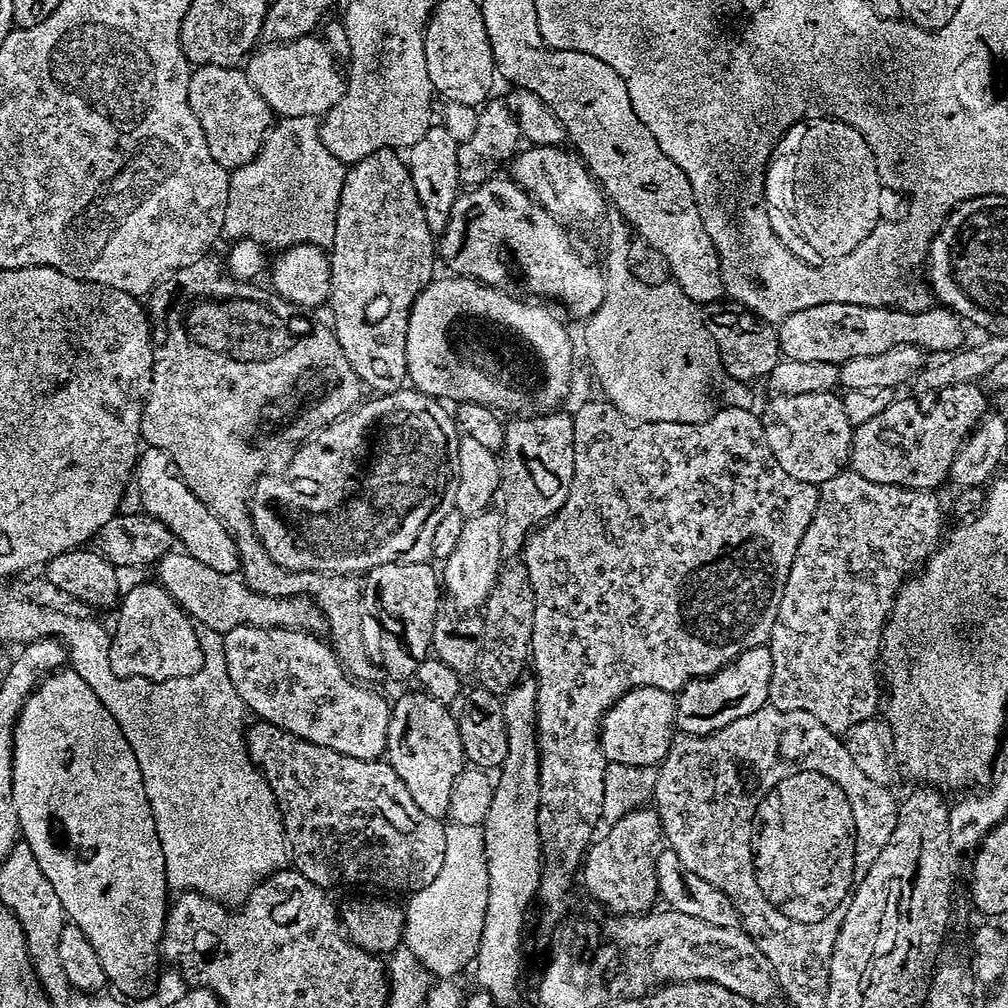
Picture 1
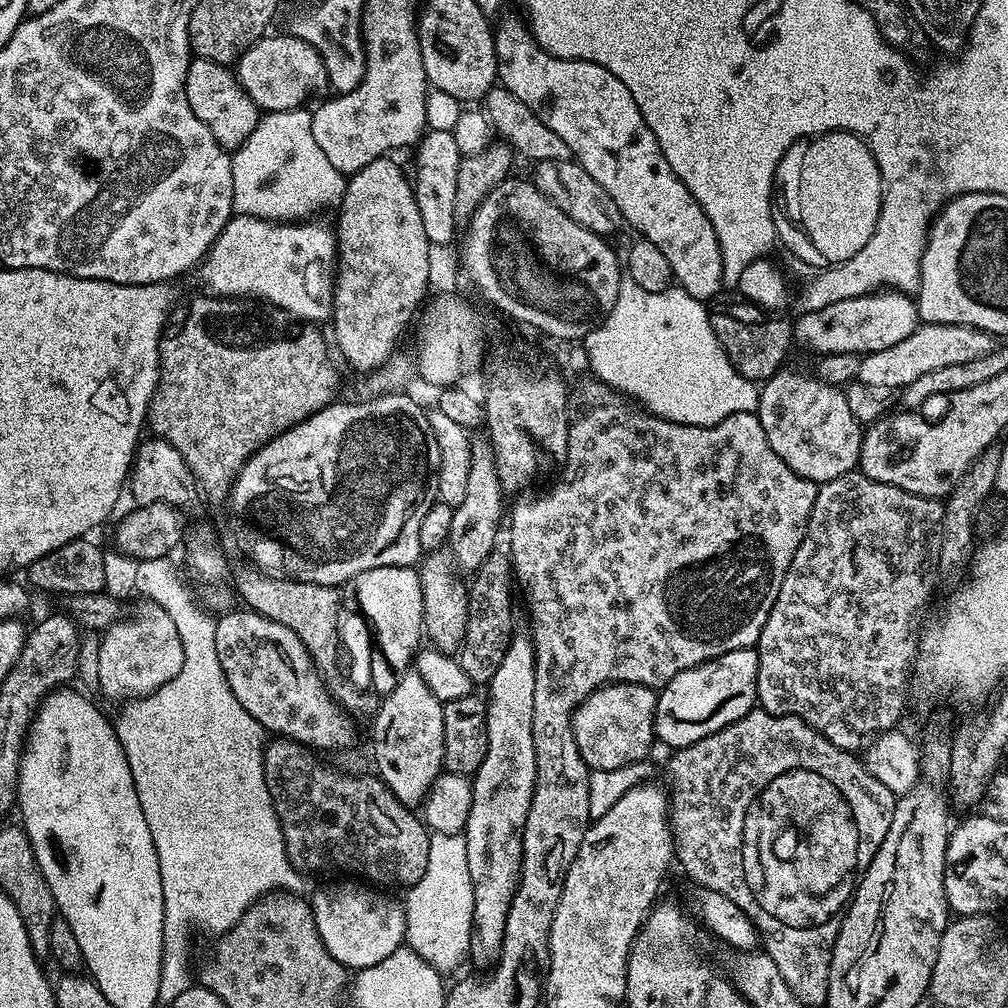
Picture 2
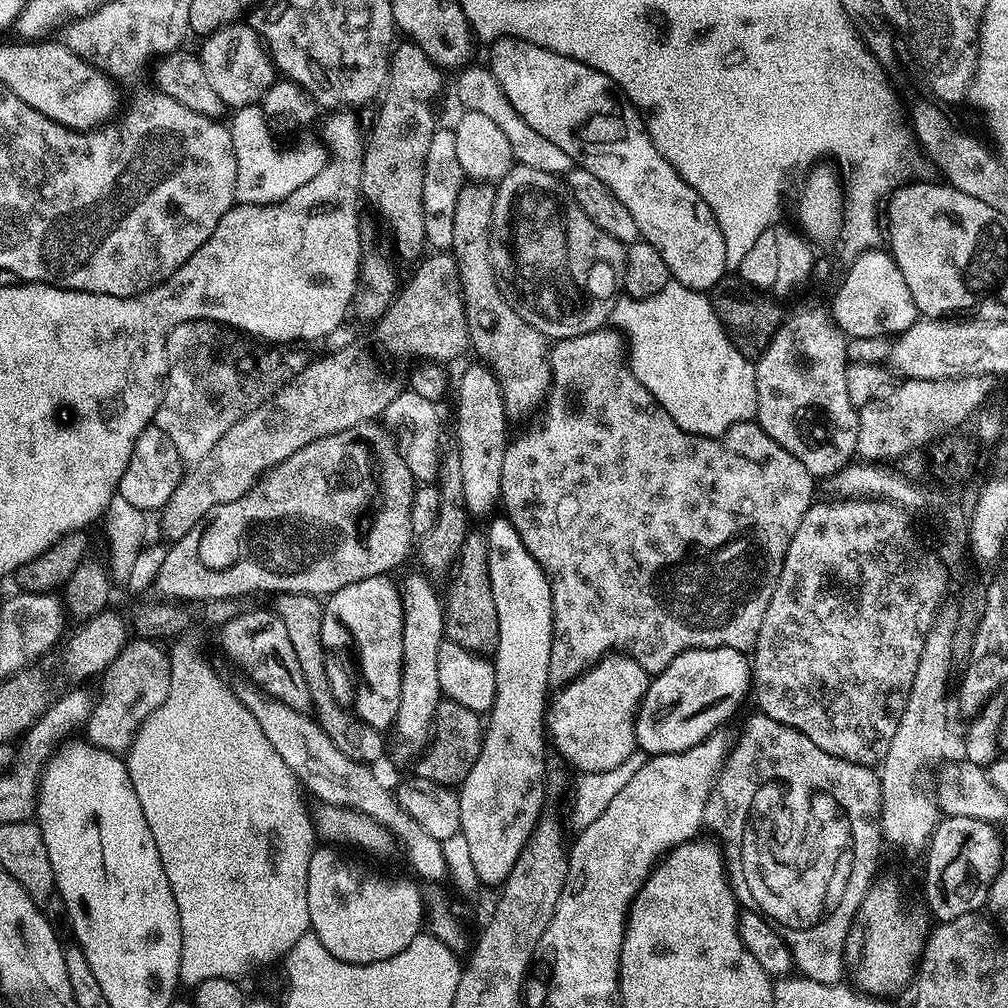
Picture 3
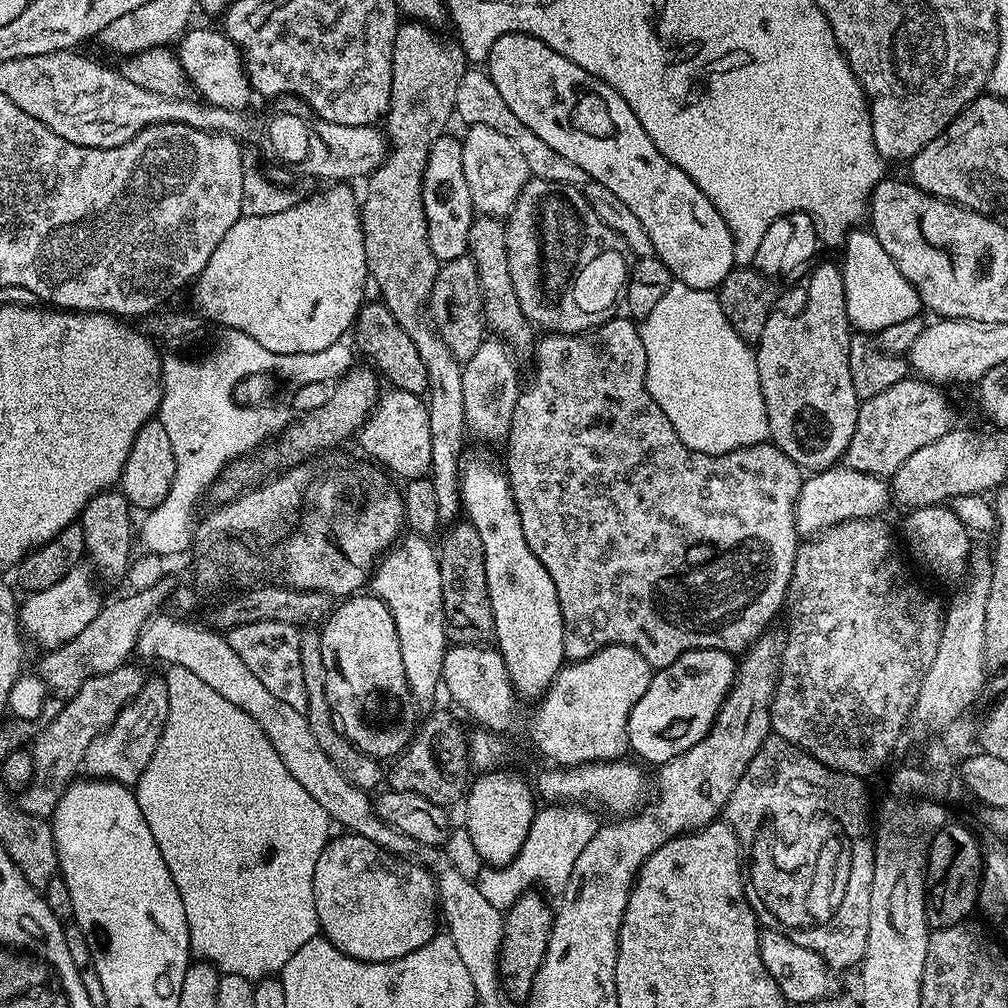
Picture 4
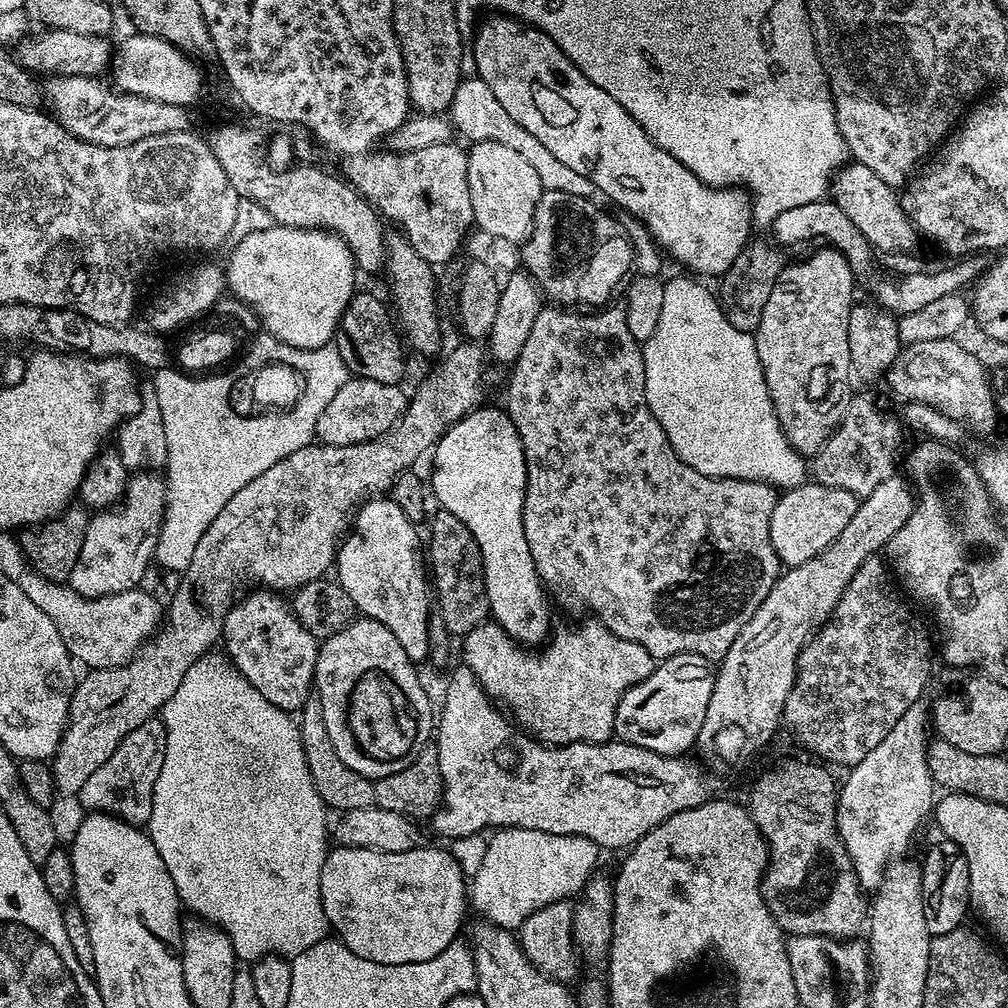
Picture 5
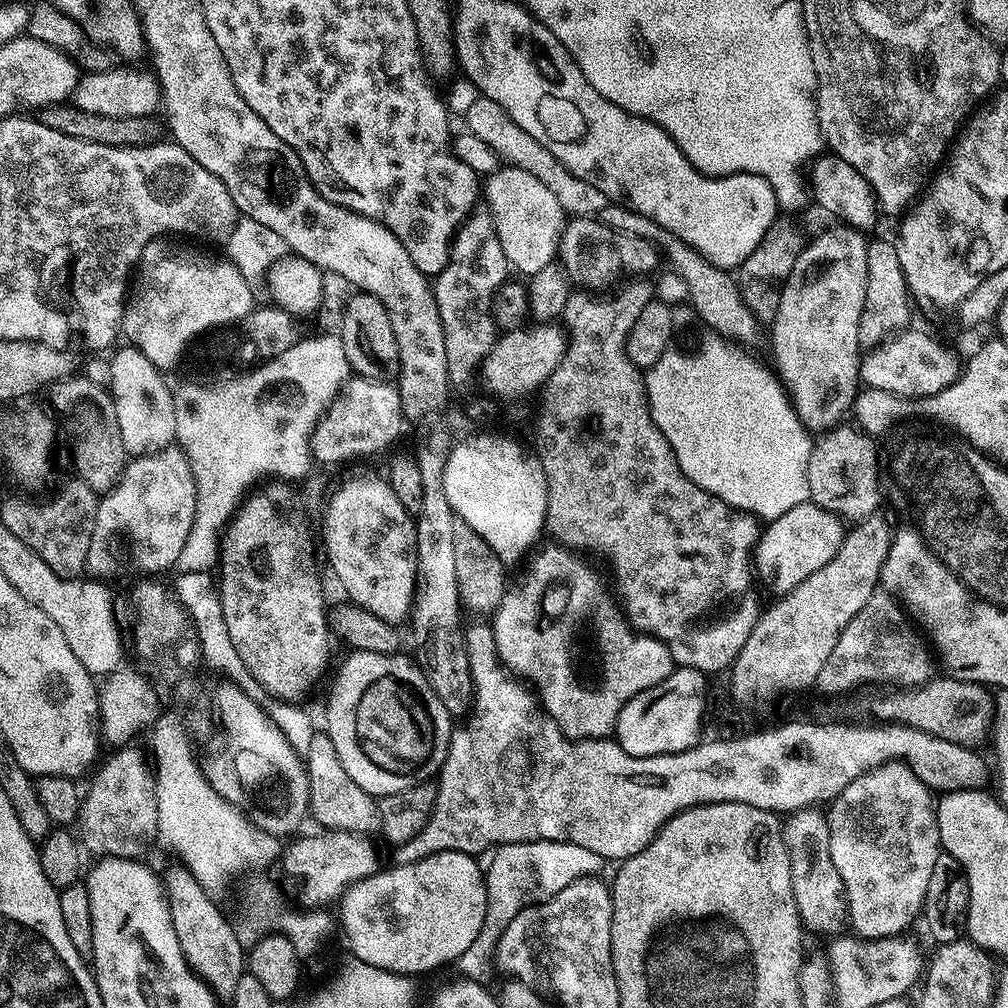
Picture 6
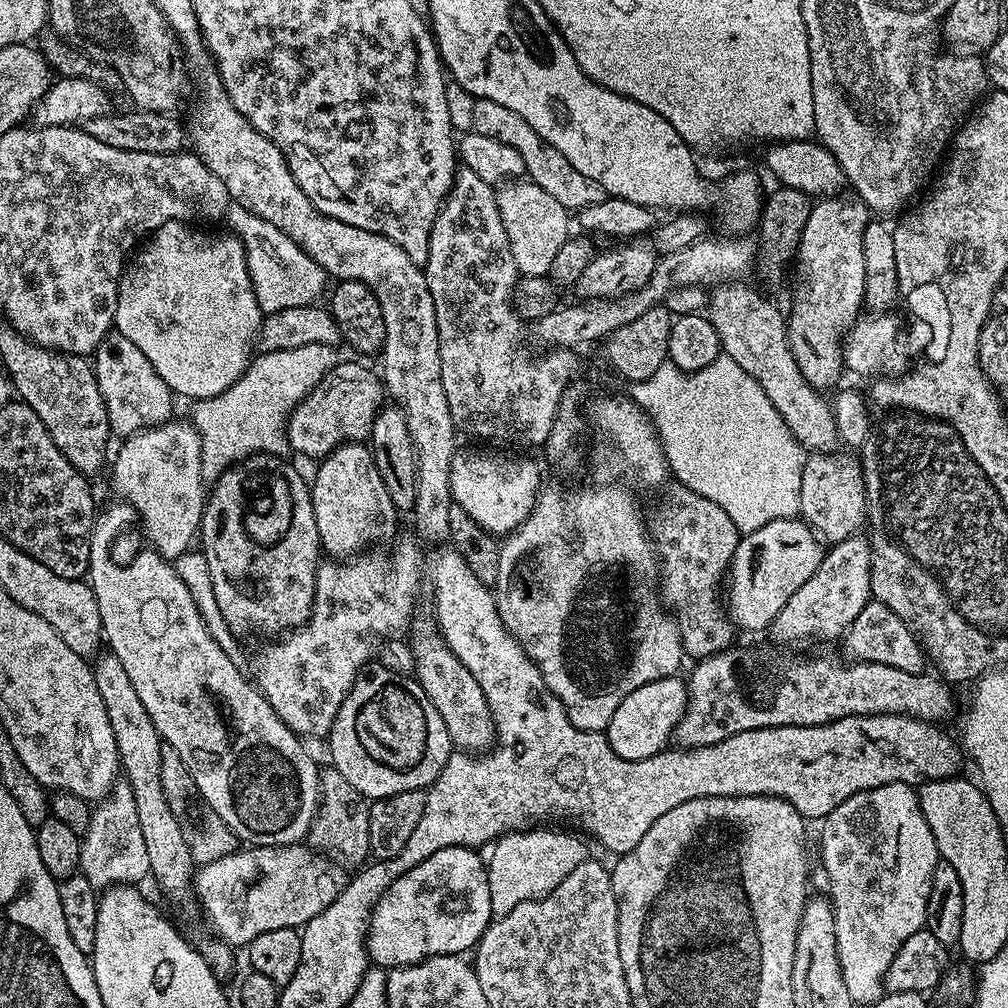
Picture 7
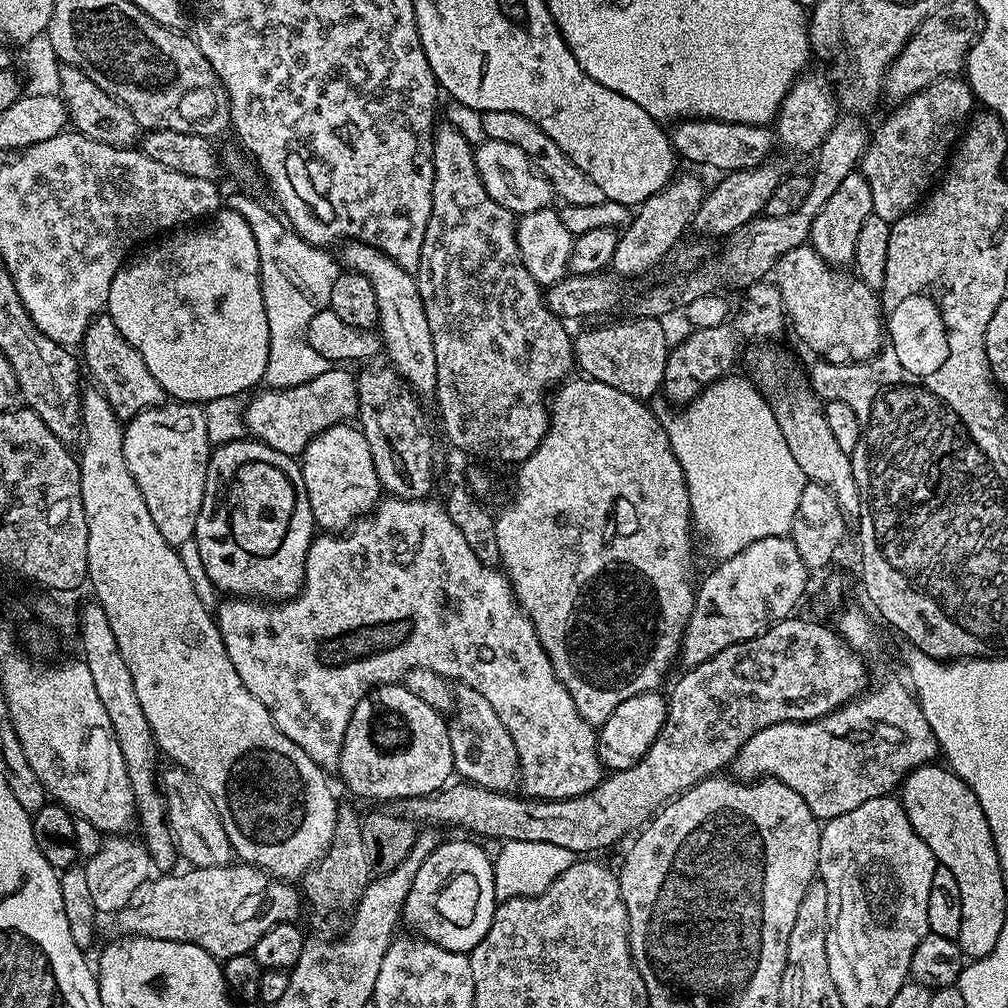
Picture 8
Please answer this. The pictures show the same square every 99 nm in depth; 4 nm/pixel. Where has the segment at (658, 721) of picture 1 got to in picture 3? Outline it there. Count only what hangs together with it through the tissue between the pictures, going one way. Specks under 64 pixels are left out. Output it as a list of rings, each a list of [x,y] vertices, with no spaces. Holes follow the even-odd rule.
[[[609,654],[596,663],[593,668],[583,672],[577,680],[570,681],[555,693],[550,707],[546,712],[546,730],[550,740],[556,743],[556,748],[577,768],[577,773],[613,770],[632,751],[638,748],[636,742],[636,714],[650,683],[650,673],[642,670],[638,662],[623,654]]]

